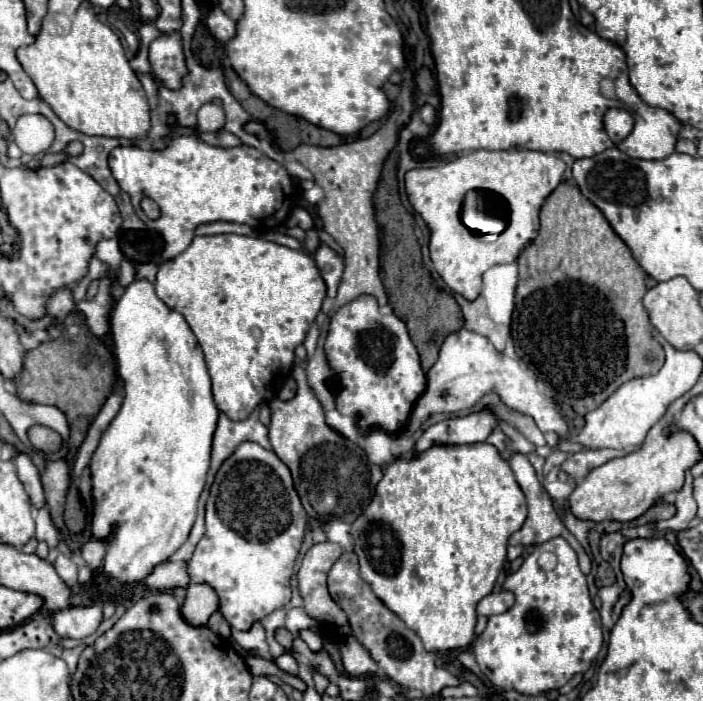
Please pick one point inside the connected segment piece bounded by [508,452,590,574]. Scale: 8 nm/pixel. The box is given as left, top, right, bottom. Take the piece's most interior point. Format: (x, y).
(542, 523)

